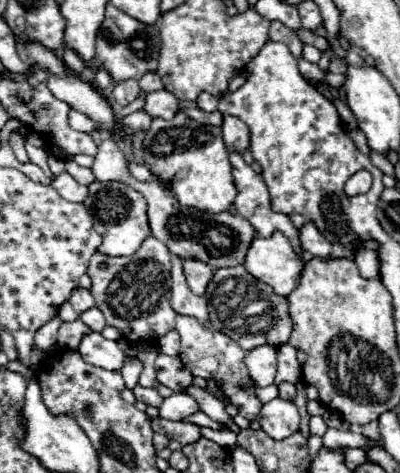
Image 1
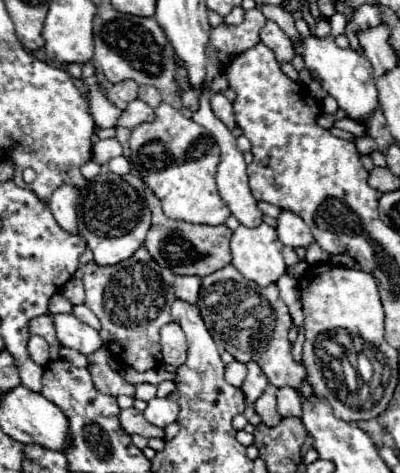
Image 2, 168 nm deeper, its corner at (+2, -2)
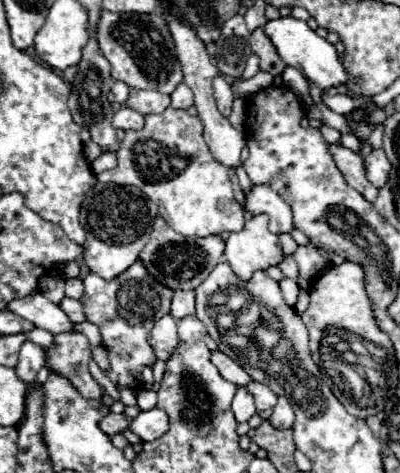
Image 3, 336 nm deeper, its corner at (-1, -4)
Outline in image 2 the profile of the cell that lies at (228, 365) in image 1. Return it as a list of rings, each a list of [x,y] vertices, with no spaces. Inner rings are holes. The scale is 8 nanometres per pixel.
[[[170,322],[162,328],[162,360],[164,364],[170,366],[182,366],[188,356],[188,344],[186,344],[186,334],[184,330],[176,324]]]

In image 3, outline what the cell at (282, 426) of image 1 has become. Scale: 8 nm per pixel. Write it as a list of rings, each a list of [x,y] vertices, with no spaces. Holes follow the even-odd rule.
[[[251,380],[247,386],[245,386],[253,398],[255,398],[255,404],[257,404],[257,414],[265,420],[269,418],[269,412],[273,412],[273,404],[277,404],[277,396],[275,392],[267,386],[267,384],[261,384],[261,382],[255,382]]]

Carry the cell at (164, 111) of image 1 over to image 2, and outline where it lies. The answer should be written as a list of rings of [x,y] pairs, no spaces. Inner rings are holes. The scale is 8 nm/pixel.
[[[136,98],[120,116],[118,126],[126,126],[126,128],[136,128],[142,122],[152,122],[156,118],[154,108],[148,106],[146,102],[142,102],[140,98]]]

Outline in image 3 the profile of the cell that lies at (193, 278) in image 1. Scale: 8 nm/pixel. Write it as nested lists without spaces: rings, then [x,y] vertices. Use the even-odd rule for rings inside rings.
[[[189,290],[189,292],[175,292],[169,314],[173,318],[177,318],[177,320],[195,314],[195,292],[193,290]]]

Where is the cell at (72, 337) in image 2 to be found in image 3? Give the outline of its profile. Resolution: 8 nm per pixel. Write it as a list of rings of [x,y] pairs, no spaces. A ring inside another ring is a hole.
[[[41,292],[23,296],[23,298],[15,298],[7,304],[7,308],[11,312],[15,312],[17,316],[29,320],[31,324],[49,330],[51,334],[71,332],[71,326],[73,326],[73,322],[65,316],[65,312],[61,312],[61,308],[57,304],[53,304],[51,300],[41,296]]]

